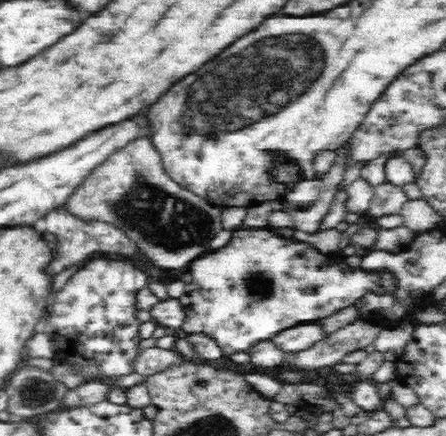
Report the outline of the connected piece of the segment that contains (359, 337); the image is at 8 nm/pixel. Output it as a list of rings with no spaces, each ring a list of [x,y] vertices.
[[[354,321],[339,329],[337,333],[329,333],[327,339],[315,343],[311,349],[297,351],[287,359],[287,369],[293,371],[317,371],[323,367],[335,366],[341,363],[345,356],[355,349],[363,349],[365,345],[374,343],[381,327],[367,323],[367,321]]]

